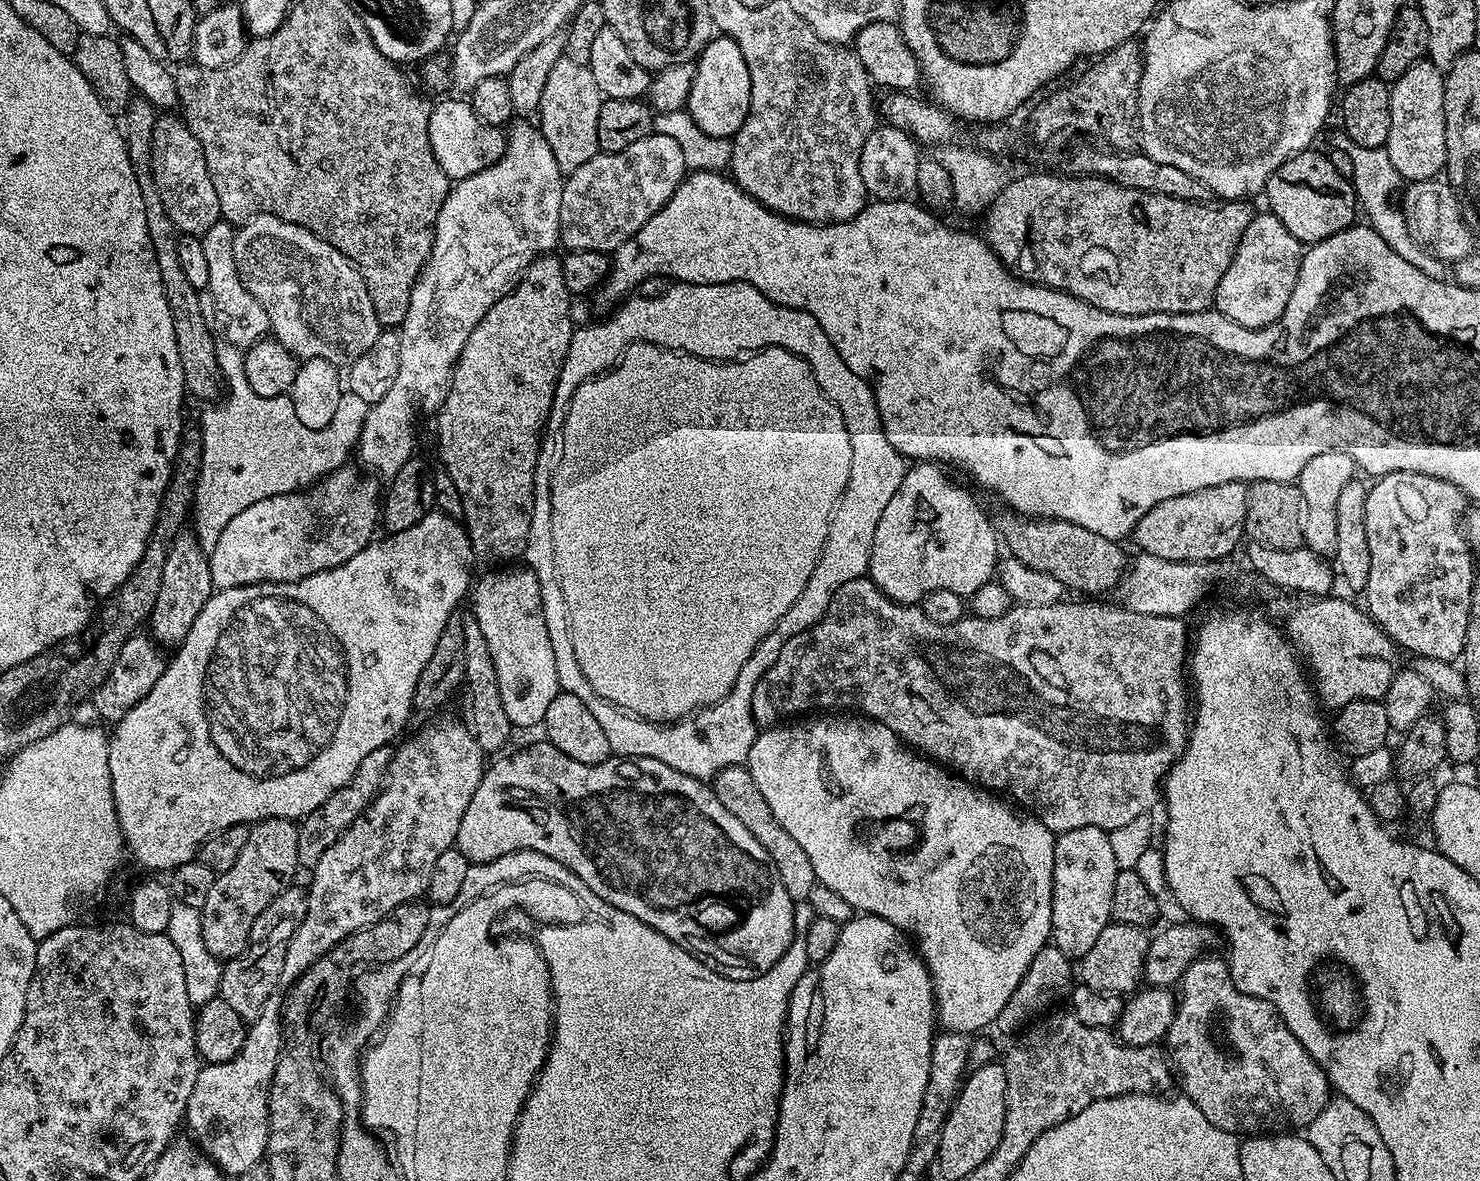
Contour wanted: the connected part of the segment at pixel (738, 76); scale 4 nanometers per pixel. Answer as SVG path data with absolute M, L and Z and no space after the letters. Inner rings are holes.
M723 34L713 35L694 61L696 73L690 86L686 111L698 129L714 138L735 136L750 110L750 70L738 50L738 42Z

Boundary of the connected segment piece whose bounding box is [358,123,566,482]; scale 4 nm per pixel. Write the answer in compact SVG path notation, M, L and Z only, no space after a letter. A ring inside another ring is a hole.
M513 123L511 127L507 129L504 153L500 155L500 159L495 160L490 166L478 168L469 171L467 174L461 175L460 179L449 187L446 202L442 202L442 210L438 210L432 249L428 255L428 260L424 264L424 269L420 271L420 279L416 281L414 290L410 294L410 310L406 310L406 318L403 324L399 325L398 328L400 333L398 378L394 378L394 386L390 386L390 390L386 390L386 398L382 398L377 404L369 407L368 413L366 414L366 422L360 431L358 456L360 452L361 462L369 468L367 471L371 473L373 477L379 478L381 481L387 482L391 480L394 474L398 474L398 470L402 470L402 466L407 460L413 459L414 452L412 452L412 447L416 444L416 415L418 415L420 411L435 413L444 405L448 387L452 385L451 371L455 368L458 358L462 354L462 346L466 346L466 338L470 338L470 334L474 334L474 326L478 326L478 322L482 322L486 310L490 310L490 306L494 306L494 302L498 302L505 294L512 291L512 285L523 276L525 270L536 261L538 256L551 253L553 249L555 249L552 247L557 247L557 245L561 243L559 210L562 209L562 192L566 177L565 173L560 171L558 162L554 162L554 150L550 150L550 142L546 142L546 138L541 134L539 127L537 127L535 123L515 124L516 123Z

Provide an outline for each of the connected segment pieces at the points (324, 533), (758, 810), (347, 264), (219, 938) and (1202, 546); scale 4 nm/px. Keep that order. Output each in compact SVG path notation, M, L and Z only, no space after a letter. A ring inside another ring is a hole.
M352 466L338 468L335 472L330 472L317 480L307 490L271 496L262 502L254 502L254 506L246 506L242 514L234 514L234 518L226 522L226 530L218 534L218 542L208 558L213 589L233 588L247 584L281 584L282 582L294 584L310 574L330 570L354 558L358 550L372 543L374 539L372 531L378 528L378 517L382 512L378 492L376 496L377 481L367 475L364 476L359 476Z
M744 764L726 766L726 770L712 777L710 787L718 802L722 802L722 806L726 806L726 810L730 810L730 814L734 814L734 818L738 818L738 822L742 822L742 826L746 826L746 830L750 830L750 834L754 834L754 838L758 838L758 842L766 846L766 852L770 854L774 866L778 866L778 874L782 874L782 886L786 886L786 894L790 894L794 902L807 901L810 890L814 890L818 882L814 866L810 866L806 850L802 850L802 846L798 846L798 842L794 842L794 838L790 838L790 834L782 830L782 822L778 822L778 818L774 818L774 810L766 806L766 798L762 798L762 790L758 790L748 767Z
M265 212L261 216L254 216L236 228L234 266L238 266L242 286L246 286L246 290L250 290L258 302L262 302L262 310L266 310L266 318L270 318L271 335L286 346L291 356L301 361L326 358L326 362L331 364L350 366L362 358L362 354L366 354L374 342L378 342L382 325L378 322L374 302L370 302L370 290L366 290L360 269L338 249L330 246L330 242L310 230Z
M271 816L251 825L250 838L242 854L238 854L230 870L217 875L214 887L206 898L206 906L199 908L202 942L206 942L206 950L210 950L210 954L222 962L242 954L248 947L248 939L254 922L258 922L258 914L262 914L262 910L266 910L266 906L270 906L270 902L274 902L282 890L293 887L295 880L292 879L299 868L297 821Z
M1222 482L1222 486L1206 486L1206 490L1198 490L1190 494L1178 494L1178 498L1166 498L1166 502L1158 502L1136 523L1131 539L1136 540L1137 549L1146 554L1154 554L1154 558L1166 558L1181 564L1202 564L1210 560L1223 561L1245 539L1246 510L1248 509L1248 484L1244 482Z

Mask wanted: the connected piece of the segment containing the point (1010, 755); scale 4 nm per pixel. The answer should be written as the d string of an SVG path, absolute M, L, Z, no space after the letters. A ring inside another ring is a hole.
M867 575L859 576L854 578L854 582L846 582L846 586L839 588L838 594L834 594L826 614L819 622L810 626L810 630L794 634L794 638L790 638L790 642L782 646L782 654L774 658L774 666L770 666L770 670L762 674L758 686L754 686L752 713L757 725L775 726L795 717L792 716L795 712L812 714L817 710L855 710L867 716L869 720L876 720L894 730L905 744L919 750L935 763L947 766L963 779L975 782L979 787L996 794L1009 792L1021 809L1027 810L1035 819L1042 821L1052 832L1059 834L1078 830L1082 826L1098 826L1105 832L1112 833L1114 829L1124 827L1139 815L1153 811L1156 800L1158 804L1161 799L1165 776L1180 760L1180 755L1188 744L1190 688L1186 683L1186 665L1190 660L1190 628L1188 632L1185 621L1179 616L1134 614L1134 610L1126 610L1115 602L1068 603L1061 602L1050 606L1016 604L1006 614L1002 614L1002 618L965 618L950 626L938 626L938 622L930 622L930 618L926 618L926 614L922 614L917 605L900 604L890 599ZM1036 768L1076 768L1072 770L1072 774L1082 774L1084 788L1080 794L1062 790L1062 796L1056 790L1036 788L1042 786L1042 782L1036 782Z

